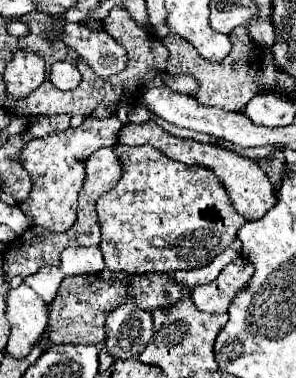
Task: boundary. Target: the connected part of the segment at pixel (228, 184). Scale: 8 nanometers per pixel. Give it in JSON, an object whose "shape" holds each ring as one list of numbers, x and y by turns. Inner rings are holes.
{"shape":[[148,120,144,124,124,124,120,130,120,144,128,144,128,146,154,146,160,152,164,152,164,156,176,160,176,162,184,162,184,164,200,164,204,168,212,168,212,172,216,172,216,178,224,184,232,206,236,208,236,212,242,212,242,218,246,222,252,220,260,220,274,204,276,204,276,196,274,196,274,186,268,180,268,176,264,172,260,172,260,166,250,160,250,158,242,158,226,148,214,146,214,144,202,144,196,140,188,140,188,138,178,138,172,136,168,132,162,130,162,126,156,124,156,120]]}

